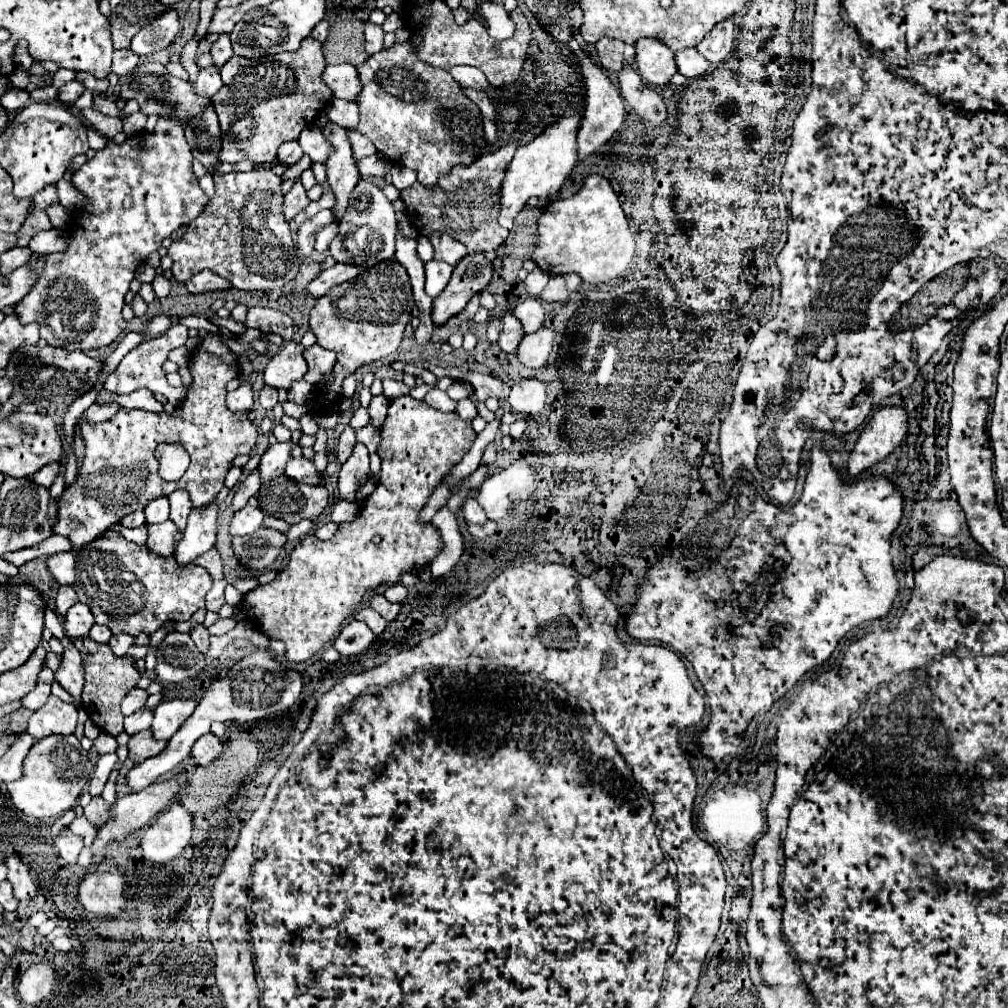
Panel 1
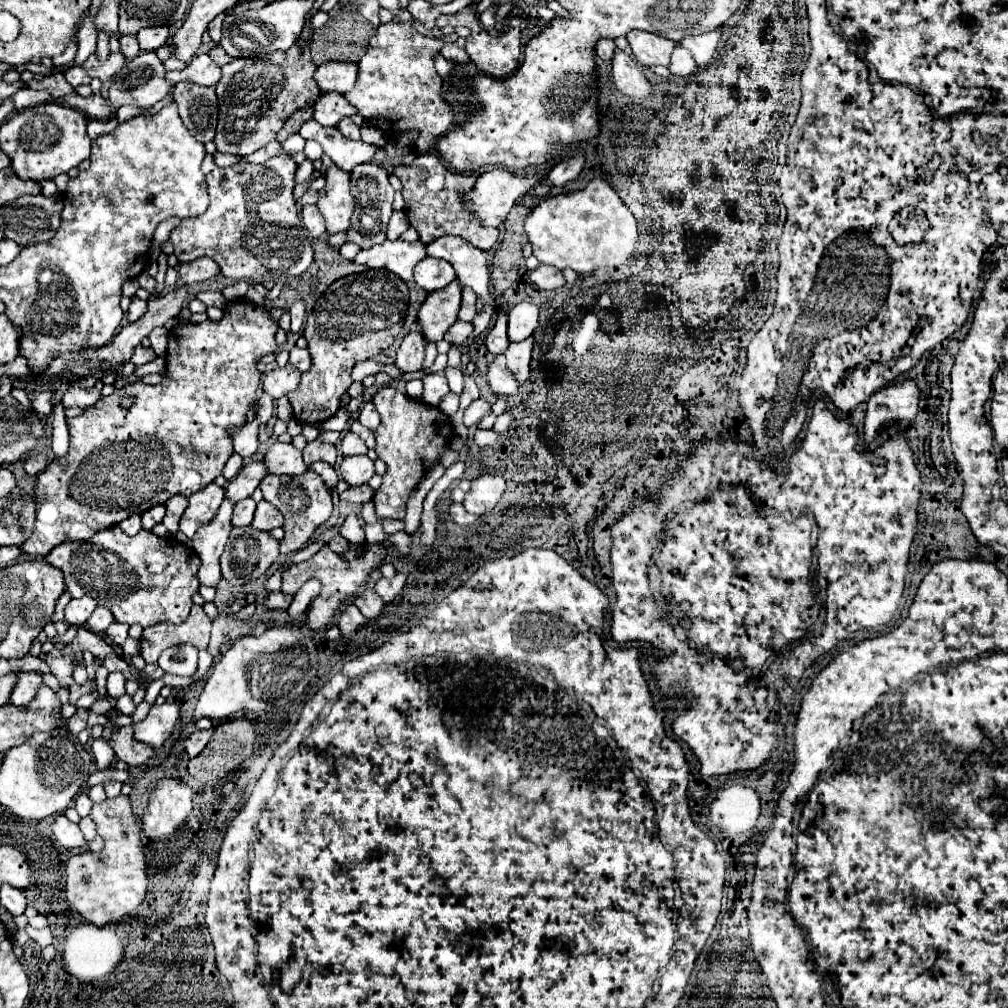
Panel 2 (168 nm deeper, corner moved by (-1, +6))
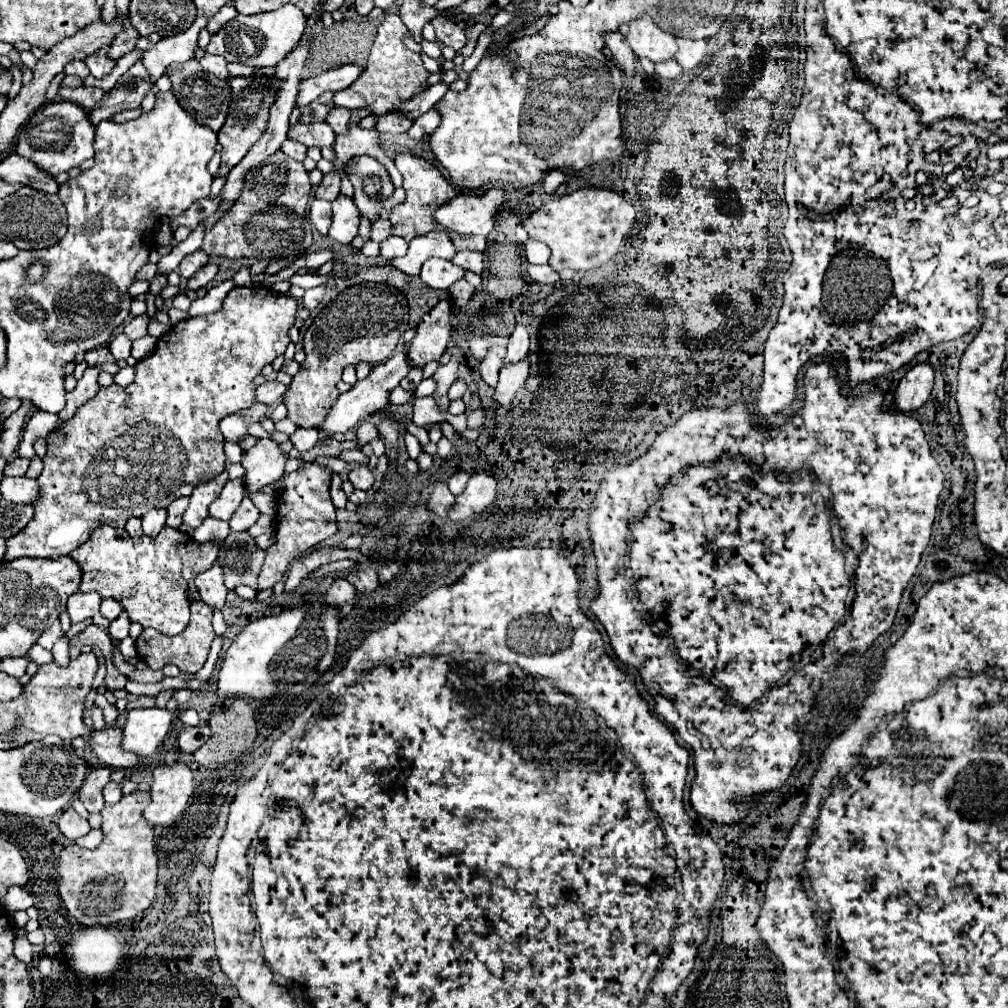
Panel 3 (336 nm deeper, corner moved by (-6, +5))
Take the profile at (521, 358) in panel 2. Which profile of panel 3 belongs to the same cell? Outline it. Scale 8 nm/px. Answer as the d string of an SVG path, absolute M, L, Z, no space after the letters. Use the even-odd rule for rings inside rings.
M520 361L520 363L514 363L514 365L508 365L500 371L500 377L498 377L498 385L494 389L494 403L498 407L506 407L512 397L516 395L516 391L524 385L528 377L528 361Z

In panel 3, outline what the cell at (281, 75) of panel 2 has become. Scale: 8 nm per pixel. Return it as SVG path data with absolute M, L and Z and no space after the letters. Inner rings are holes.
M256 75L256 77L248 77L248 79L236 77L236 79L230 79L230 87L232 87L230 113L228 113L224 127L218 131L218 143L224 149L222 149L222 165L216 173L216 177L226 177L232 171L232 167L236 167L240 163L240 159L248 153L248 149L264 133L266 121L268 121L268 107L272 107L274 99L276 99L278 79L268 77L268 75Z

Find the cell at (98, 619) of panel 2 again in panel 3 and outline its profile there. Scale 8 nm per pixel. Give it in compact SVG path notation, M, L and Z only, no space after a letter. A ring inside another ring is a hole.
M102 599L102 615L106 619L114 621L122 611L124 611L124 607L120 605L120 601L116 601L116 599Z

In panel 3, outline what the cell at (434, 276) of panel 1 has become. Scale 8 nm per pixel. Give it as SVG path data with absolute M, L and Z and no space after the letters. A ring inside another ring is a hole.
M434 257L422 265L420 277L426 285L430 285L434 289L448 289L454 281L464 277L464 269L460 269L452 261L444 261L444 259Z

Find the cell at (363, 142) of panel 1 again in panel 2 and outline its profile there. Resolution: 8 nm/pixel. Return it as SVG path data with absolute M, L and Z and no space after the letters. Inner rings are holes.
M343 118L343 120L337 124L337 128L341 130L343 136L347 136L347 138L351 138L351 140L359 140L359 138L361 138L361 128L359 128L357 124L353 124L351 118Z

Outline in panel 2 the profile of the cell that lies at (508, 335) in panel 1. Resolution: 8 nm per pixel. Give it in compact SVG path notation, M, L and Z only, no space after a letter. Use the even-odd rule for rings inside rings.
M501 312L501 314L497 316L495 326L493 326L493 330L489 332L485 344L487 344L487 350L489 350L491 354L503 354L503 352L507 350L509 340L507 340L507 314L505 314L505 312Z

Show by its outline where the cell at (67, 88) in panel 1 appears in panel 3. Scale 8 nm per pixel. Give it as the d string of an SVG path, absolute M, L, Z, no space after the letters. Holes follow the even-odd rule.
M72 61L72 63L68 63L68 65L64 67L64 73L66 73L66 75L78 75L78 77L82 77L82 79L86 79L86 77L90 75L90 71L88 71L88 67L86 67L84 61Z

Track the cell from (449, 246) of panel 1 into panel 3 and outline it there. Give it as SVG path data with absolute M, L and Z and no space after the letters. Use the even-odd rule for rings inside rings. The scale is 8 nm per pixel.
M460 251L454 255L452 259L458 267L464 267L464 269L470 269L474 273L482 273L482 267L484 267L484 255L478 253L478 251Z

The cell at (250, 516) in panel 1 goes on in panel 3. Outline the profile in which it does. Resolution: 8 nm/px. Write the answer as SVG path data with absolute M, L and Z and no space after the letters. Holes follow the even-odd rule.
M244 497L242 499L242 503L240 503L240 507L234 511L234 515L232 515L232 519L228 521L228 525L230 525L230 531L246 531L246 529L250 529L256 521L258 521L258 509L252 505L252 501L248 499L248 497Z

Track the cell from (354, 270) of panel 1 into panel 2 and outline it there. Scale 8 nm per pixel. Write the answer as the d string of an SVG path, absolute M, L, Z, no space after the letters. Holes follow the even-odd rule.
M385 240L371 250L361 250L355 256L355 264L367 268L387 268L401 276L405 282L413 282L415 264L425 258L425 244L423 242L403 242L403 240Z

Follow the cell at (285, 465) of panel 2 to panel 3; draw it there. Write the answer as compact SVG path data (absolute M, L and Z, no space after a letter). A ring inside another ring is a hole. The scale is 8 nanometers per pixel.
M262 437L256 441L256 445L242 453L240 465L244 467L244 489L246 495L258 493L262 487L278 481L282 477L286 463L286 453L278 449L278 445Z

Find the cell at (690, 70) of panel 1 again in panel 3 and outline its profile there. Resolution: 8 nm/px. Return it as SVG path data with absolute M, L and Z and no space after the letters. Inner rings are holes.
M668 59L668 61L656 63L656 65L654 65L654 71L656 71L656 75L660 75L660 77L664 77L664 79L676 79L676 77L682 73L682 67L676 65L676 61Z

